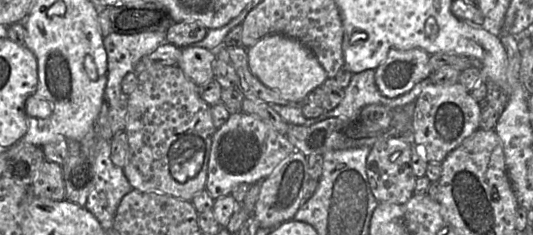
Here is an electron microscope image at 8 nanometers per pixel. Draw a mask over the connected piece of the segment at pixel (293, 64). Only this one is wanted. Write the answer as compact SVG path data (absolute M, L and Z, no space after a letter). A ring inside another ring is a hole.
M279 33L266 35L249 47L248 60L251 71L264 85L293 102L306 100L308 94L322 86L328 78L326 71L307 46Z

